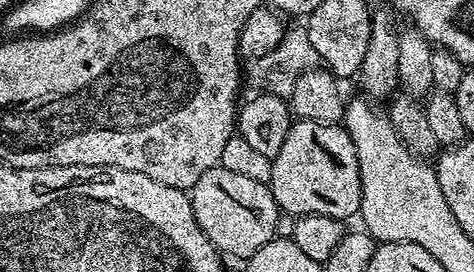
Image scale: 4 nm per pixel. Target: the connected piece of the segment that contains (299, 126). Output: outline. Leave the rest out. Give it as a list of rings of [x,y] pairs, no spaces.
[[[311,119],[291,122],[288,137],[284,137],[280,153],[276,153],[270,164],[272,177],[268,186],[279,212],[293,217],[320,213],[343,221],[350,221],[361,212],[360,165],[356,145],[345,126]]]

